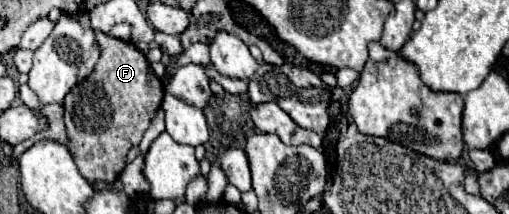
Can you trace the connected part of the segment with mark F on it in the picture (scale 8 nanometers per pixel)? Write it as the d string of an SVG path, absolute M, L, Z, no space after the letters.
M94 30L94 34L96 44L100 46L98 64L88 78L66 94L62 106L68 130L68 150L72 152L80 174L88 182L112 182L124 170L128 150L140 144L142 134L148 130L160 108L164 84L150 70L146 56L136 50L134 44L98 30Z

